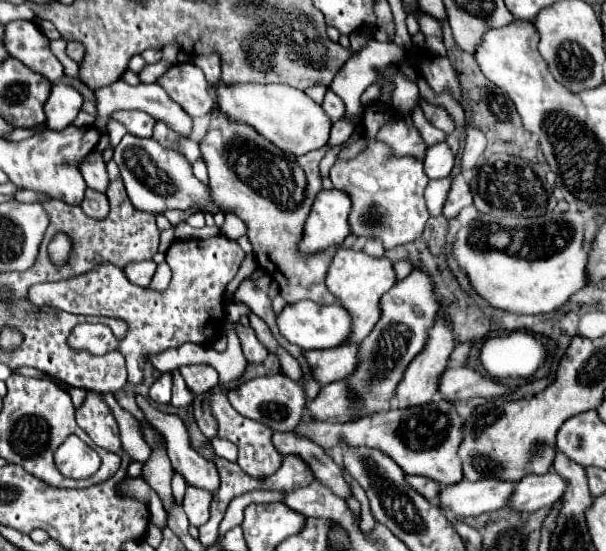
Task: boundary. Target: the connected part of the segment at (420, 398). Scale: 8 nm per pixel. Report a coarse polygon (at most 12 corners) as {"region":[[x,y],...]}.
{"region":[[441,313],[397,385],[397,407],[431,403],[453,333]]}

